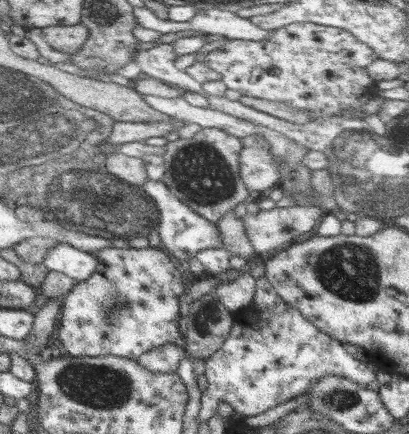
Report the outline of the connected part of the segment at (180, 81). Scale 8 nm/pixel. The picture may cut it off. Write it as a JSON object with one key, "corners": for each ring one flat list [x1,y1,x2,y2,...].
{"corners":[[162,44,155,45,150,50,138,50,132,61,138,65,140,72,147,74,149,78,207,97,199,82,195,82,183,69,174,66,174,58,171,44]]}

